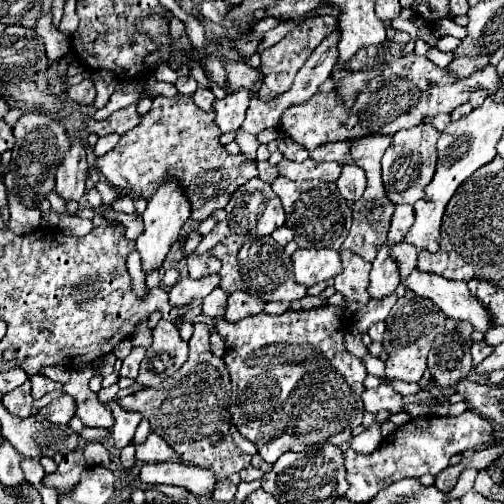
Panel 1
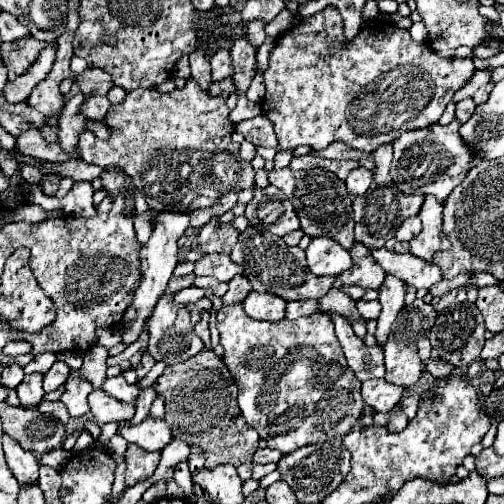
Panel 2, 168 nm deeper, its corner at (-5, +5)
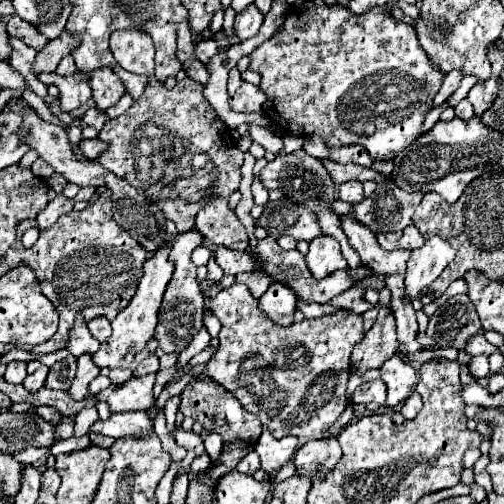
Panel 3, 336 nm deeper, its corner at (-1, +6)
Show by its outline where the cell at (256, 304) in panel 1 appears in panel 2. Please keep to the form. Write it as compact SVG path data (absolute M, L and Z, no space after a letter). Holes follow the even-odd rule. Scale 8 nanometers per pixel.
M255 293L247 295L243 301L243 311L253 319L263 321L279 321L285 317L285 301L271 293Z

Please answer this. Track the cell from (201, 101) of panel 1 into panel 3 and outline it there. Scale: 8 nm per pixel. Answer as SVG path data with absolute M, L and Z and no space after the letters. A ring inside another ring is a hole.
M181 22L179 30L177 30L177 58L181 62L193 58L193 48L195 48L195 42L193 42L191 30L189 30L187 22Z

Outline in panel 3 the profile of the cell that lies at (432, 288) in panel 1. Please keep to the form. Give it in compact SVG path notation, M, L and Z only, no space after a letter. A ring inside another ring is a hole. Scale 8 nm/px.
M341 216L341 230L345 232L351 248L361 256L361 262L371 266L375 274L405 274L405 264L411 256L409 250L383 250L375 234L353 216Z

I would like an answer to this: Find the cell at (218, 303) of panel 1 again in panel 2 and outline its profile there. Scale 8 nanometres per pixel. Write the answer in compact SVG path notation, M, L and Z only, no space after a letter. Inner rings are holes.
M235 275L229 281L229 291L223 295L223 305L231 305L231 303L239 303L247 297L247 293L251 291L249 281L243 275Z

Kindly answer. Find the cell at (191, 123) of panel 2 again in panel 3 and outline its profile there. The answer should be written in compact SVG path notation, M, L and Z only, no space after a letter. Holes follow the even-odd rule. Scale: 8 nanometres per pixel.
M149 78L141 98L133 100L133 106L125 114L109 120L97 138L109 144L109 150L99 156L99 162L117 178L131 182L139 194L145 194L145 198L163 208L165 218L175 222L179 232L193 228L199 206L211 198L229 198L241 182L241 164L245 156L237 148L231 130L225 126L225 122L219 120L217 112L205 100L203 86L191 78L179 80L173 90L167 90L155 78Z

